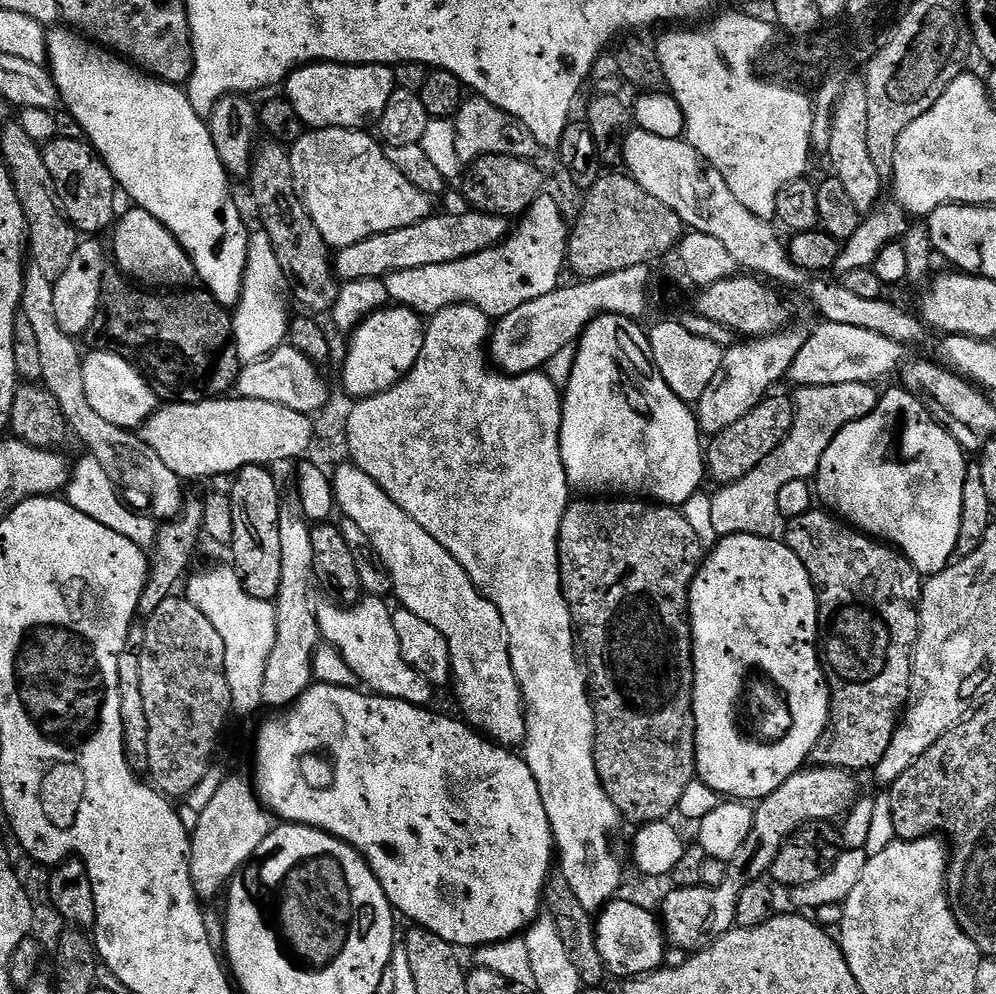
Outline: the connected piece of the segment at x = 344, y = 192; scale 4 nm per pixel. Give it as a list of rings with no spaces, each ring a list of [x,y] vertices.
[[[318,128],[305,131],[300,141],[291,145],[290,148],[296,192],[300,196],[301,202],[306,206],[314,226],[318,226],[318,234],[322,234],[322,238],[332,250],[354,246],[354,242],[362,242],[362,238],[370,238],[374,234],[386,234],[390,230],[402,230],[402,226],[414,226],[414,222],[422,222],[434,212],[434,208],[432,208],[433,197],[429,193],[418,190],[418,186],[414,186],[414,182],[406,182],[406,178],[402,178],[402,174],[396,169],[394,162],[390,162],[390,158],[386,158],[381,141],[375,135],[372,137],[367,136],[368,134],[367,131],[354,128]]]

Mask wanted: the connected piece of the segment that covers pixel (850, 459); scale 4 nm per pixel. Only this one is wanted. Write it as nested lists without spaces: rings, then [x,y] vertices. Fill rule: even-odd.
[[[902,386],[895,387],[896,388],[890,389],[885,396],[883,393],[883,395],[877,399],[874,410],[870,414],[866,414],[866,418],[862,418],[858,422],[850,422],[850,426],[846,426],[838,433],[834,438],[834,442],[830,442],[830,446],[826,446],[826,454],[822,454],[820,468],[816,471],[814,477],[814,488],[818,493],[819,499],[821,496],[821,498],[829,504],[827,507],[831,509],[841,521],[847,522],[851,527],[863,532],[866,536],[895,546],[902,555],[913,564],[921,577],[927,578],[938,575],[943,568],[948,567],[950,561],[956,556],[958,526],[962,522],[962,486],[966,482],[969,461],[966,459],[966,453],[964,449],[960,447],[960,443],[929,414],[928,406],[924,401],[919,400],[914,394],[907,392]]]

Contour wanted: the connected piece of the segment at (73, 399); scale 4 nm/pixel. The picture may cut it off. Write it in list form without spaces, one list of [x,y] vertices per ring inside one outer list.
[[[29,265],[25,269],[20,309],[20,313],[27,318],[35,337],[37,337],[39,360],[42,361],[42,383],[45,388],[50,390],[50,394],[54,394],[54,398],[58,398],[58,406],[62,406],[62,414],[66,418],[71,435],[77,436],[88,447],[85,448],[87,455],[98,458],[98,462],[102,462],[102,470],[106,470],[113,481],[129,480],[130,483],[137,484],[142,491],[148,492],[149,498],[152,499],[150,512],[157,521],[171,520],[179,513],[185,495],[180,477],[174,474],[174,470],[166,470],[162,458],[158,458],[158,454],[154,454],[154,450],[150,450],[150,446],[143,444],[135,431],[119,428],[106,422],[106,418],[102,418],[102,414],[98,414],[90,406],[90,402],[86,398],[86,386],[82,383],[82,366],[84,365],[82,351],[80,352],[79,346],[76,345],[79,343],[73,337],[67,336],[62,330],[62,326],[58,326],[58,318],[54,318],[54,282],[50,278],[46,278],[46,274],[42,274],[42,270],[38,267]]]

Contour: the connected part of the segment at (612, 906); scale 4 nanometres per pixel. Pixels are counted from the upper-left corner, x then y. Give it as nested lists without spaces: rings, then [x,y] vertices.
[[[617,898],[600,909],[594,923],[598,954],[602,954],[604,967],[611,975],[613,972],[619,978],[645,976],[665,963],[666,937],[655,911],[647,912],[632,900]]]

